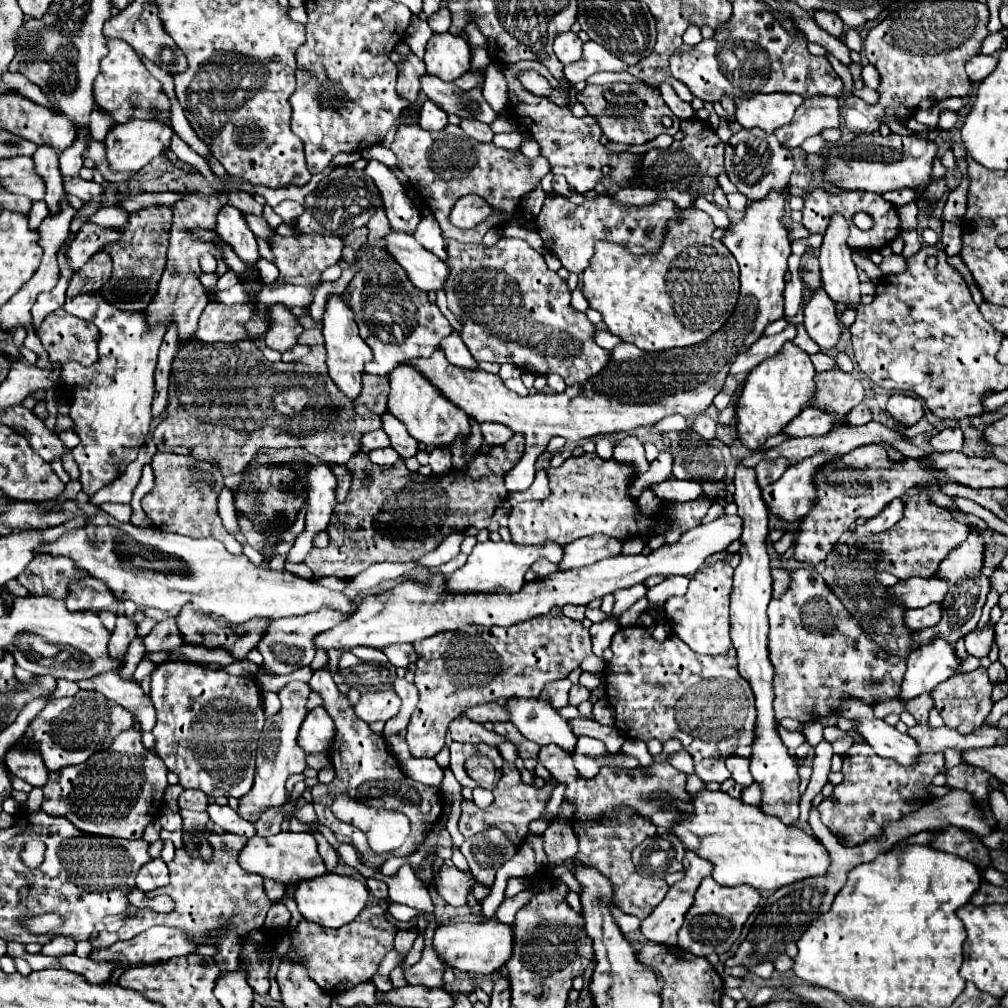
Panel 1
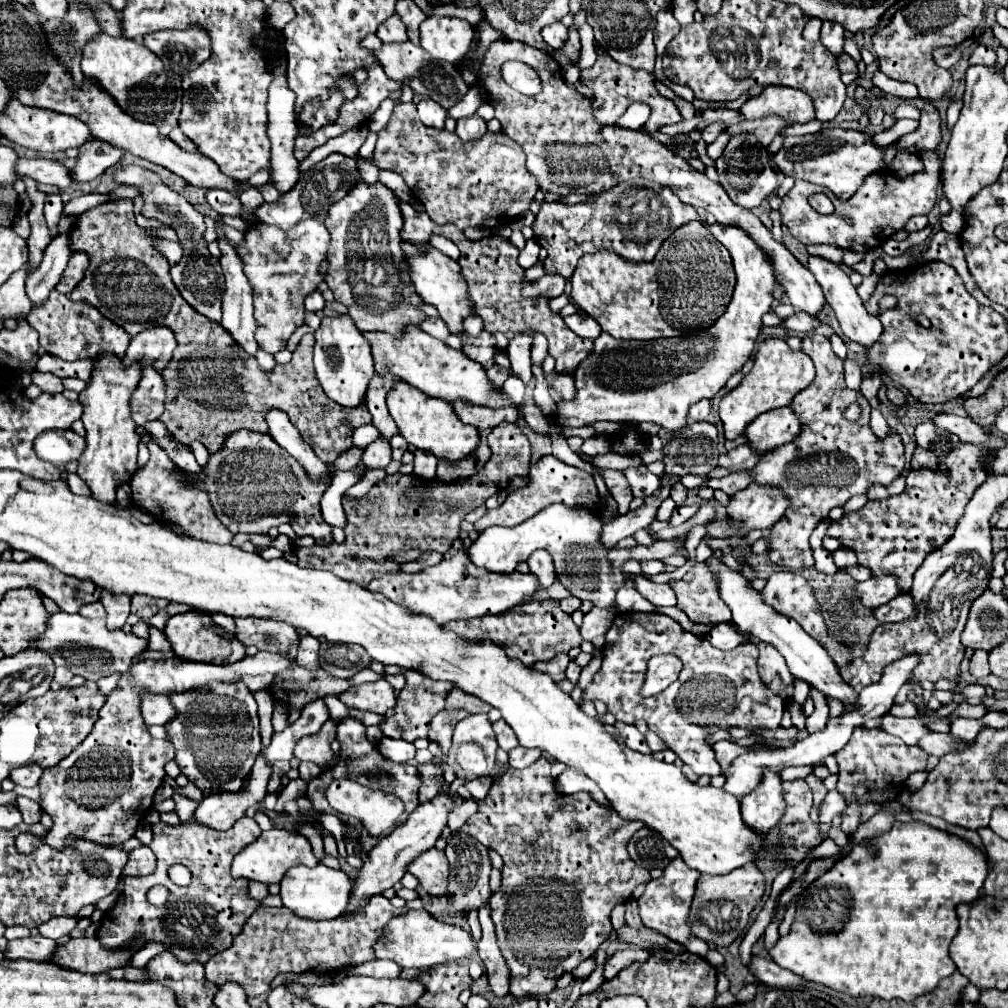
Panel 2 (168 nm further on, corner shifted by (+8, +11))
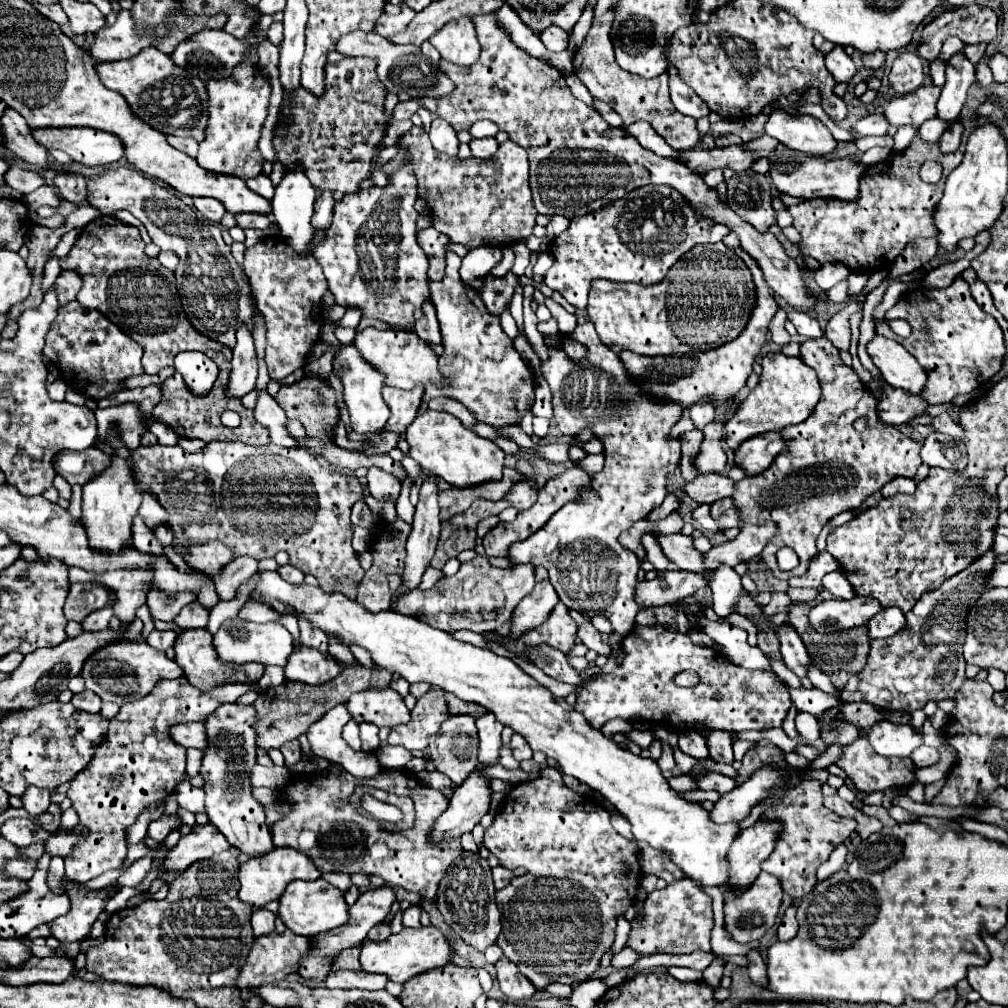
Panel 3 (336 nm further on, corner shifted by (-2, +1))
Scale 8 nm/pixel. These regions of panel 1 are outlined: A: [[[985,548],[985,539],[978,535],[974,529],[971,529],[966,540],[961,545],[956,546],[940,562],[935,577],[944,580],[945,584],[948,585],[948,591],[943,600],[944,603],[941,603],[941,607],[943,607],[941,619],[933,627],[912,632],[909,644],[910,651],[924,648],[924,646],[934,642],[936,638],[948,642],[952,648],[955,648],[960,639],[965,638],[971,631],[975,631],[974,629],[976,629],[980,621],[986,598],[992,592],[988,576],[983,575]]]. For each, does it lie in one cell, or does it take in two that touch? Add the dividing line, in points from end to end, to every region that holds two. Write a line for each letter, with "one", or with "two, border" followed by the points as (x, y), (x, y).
A: one

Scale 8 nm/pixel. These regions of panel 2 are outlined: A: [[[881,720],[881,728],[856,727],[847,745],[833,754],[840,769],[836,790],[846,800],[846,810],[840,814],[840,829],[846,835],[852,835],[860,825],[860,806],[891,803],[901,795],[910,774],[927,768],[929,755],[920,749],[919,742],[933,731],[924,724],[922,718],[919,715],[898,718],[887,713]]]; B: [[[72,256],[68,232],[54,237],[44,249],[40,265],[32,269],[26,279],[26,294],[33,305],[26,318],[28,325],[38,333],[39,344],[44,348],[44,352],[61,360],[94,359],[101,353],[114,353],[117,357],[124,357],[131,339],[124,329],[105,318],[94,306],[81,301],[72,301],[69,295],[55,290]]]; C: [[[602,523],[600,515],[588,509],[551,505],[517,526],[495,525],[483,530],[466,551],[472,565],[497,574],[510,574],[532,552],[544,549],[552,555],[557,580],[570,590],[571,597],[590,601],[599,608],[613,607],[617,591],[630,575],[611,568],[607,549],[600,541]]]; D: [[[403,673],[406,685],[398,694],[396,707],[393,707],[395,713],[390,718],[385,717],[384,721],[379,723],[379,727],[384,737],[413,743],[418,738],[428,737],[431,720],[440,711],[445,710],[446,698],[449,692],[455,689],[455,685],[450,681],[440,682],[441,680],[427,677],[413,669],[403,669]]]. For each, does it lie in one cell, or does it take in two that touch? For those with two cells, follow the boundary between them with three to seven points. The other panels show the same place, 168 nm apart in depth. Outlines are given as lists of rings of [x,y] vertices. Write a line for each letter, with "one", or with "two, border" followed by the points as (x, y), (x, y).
A: two, border (880, 728), (896, 735), (908, 745), (918, 745)
B: two, border (54, 289), (41, 304), (33, 305)
C: one
D: one

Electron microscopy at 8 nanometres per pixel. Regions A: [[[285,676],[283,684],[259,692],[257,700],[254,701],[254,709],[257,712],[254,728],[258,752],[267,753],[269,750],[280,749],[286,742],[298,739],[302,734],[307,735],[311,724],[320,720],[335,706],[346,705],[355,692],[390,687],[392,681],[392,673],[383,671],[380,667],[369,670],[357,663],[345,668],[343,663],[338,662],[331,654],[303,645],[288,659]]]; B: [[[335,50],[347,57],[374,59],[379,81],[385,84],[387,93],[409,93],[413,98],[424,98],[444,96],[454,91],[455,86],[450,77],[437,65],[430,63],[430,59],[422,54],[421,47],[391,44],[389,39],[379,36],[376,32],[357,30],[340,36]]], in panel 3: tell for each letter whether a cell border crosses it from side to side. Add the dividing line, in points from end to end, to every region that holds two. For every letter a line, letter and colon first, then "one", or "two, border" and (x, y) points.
A: two, border (344, 667), (340, 673), (323, 683), (313, 684), (286, 679)
B: one

